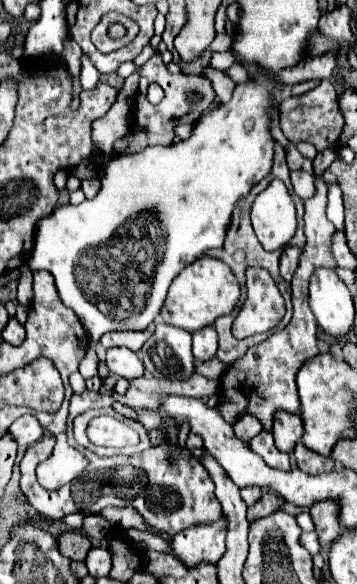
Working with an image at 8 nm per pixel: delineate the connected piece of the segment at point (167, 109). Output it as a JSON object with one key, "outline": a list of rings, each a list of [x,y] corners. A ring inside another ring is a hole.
{"outline":[[[153,54],[153,58],[141,68],[141,80],[139,80],[139,90],[137,90],[137,96],[135,96],[135,110],[133,110],[133,126],[135,128],[141,128],[145,126],[147,130],[145,132],[137,132],[137,134],[125,134],[123,138],[127,140],[127,148],[125,150],[115,150],[113,156],[125,156],[125,154],[135,154],[135,152],[141,152],[143,148],[147,146],[153,146],[153,144],[159,144],[159,146],[167,146],[167,144],[173,144],[175,140],[175,126],[177,122],[171,122],[171,120],[189,120],[195,122],[203,112],[211,110],[211,104],[215,100],[215,92],[213,92],[213,86],[211,86],[211,80],[207,78],[199,78],[199,76],[185,76],[185,74],[169,74],[169,70],[165,68],[163,60],[159,54]],[[151,82],[157,82],[163,90],[165,90],[165,98],[153,106],[147,102],[145,94],[147,94],[147,86]],[[187,92],[203,92],[203,100],[199,104],[189,104],[185,100]]]}

